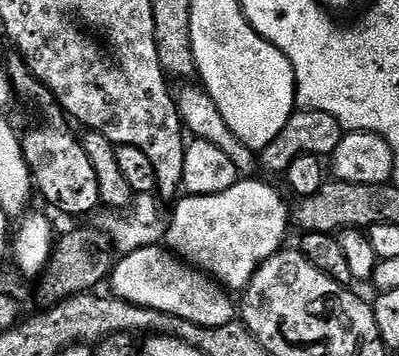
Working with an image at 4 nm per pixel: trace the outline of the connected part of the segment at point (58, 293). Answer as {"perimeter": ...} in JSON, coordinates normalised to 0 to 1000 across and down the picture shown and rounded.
{"perimeter":[[[190,640],[160,666],[143,671],[120,750],[98,778],[100,831],[120,860],[138,860],[178,840],[180,831],[208,831],[228,823],[251,795],[268,789],[291,750],[296,711],[281,671],[256,640]]]}

